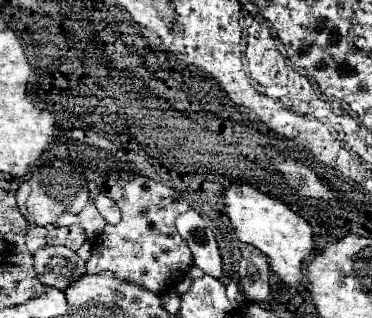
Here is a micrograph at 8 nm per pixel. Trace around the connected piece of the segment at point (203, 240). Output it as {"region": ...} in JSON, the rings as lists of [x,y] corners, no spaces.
{"region":[[[187,210],[185,214],[181,214],[177,218],[175,226],[177,226],[177,232],[181,234],[181,238],[191,248],[193,264],[197,268],[201,268],[205,274],[209,274],[213,278],[221,278],[223,268],[221,268],[219,248],[217,248],[213,232],[211,232],[211,228],[207,228],[205,220],[195,210]]]}

